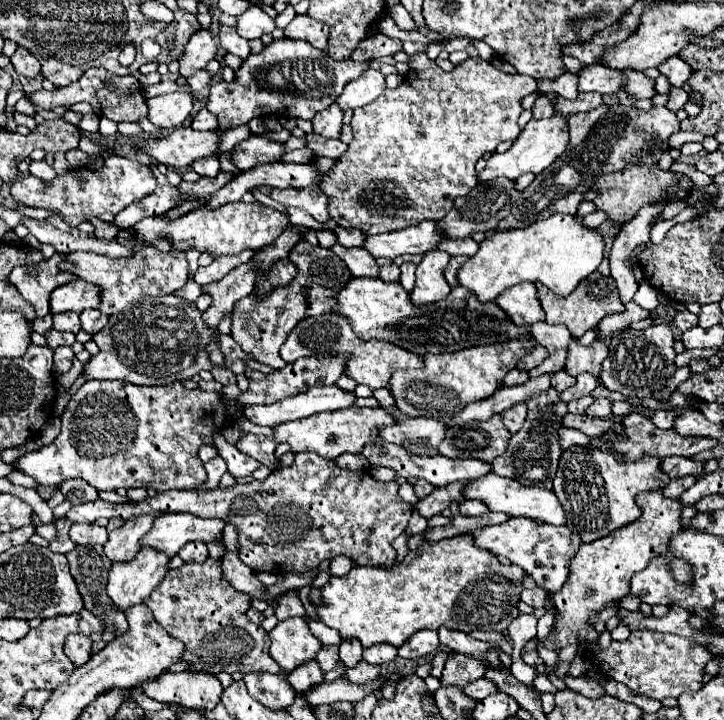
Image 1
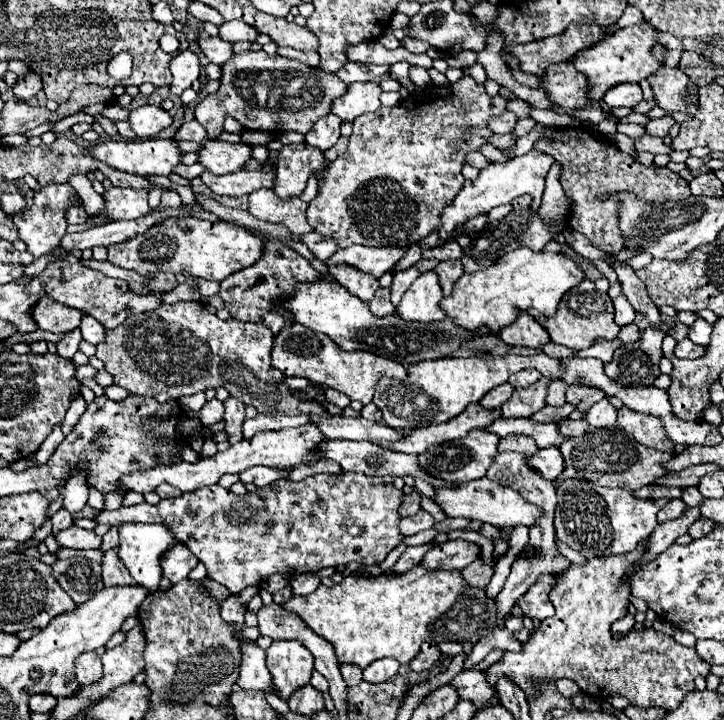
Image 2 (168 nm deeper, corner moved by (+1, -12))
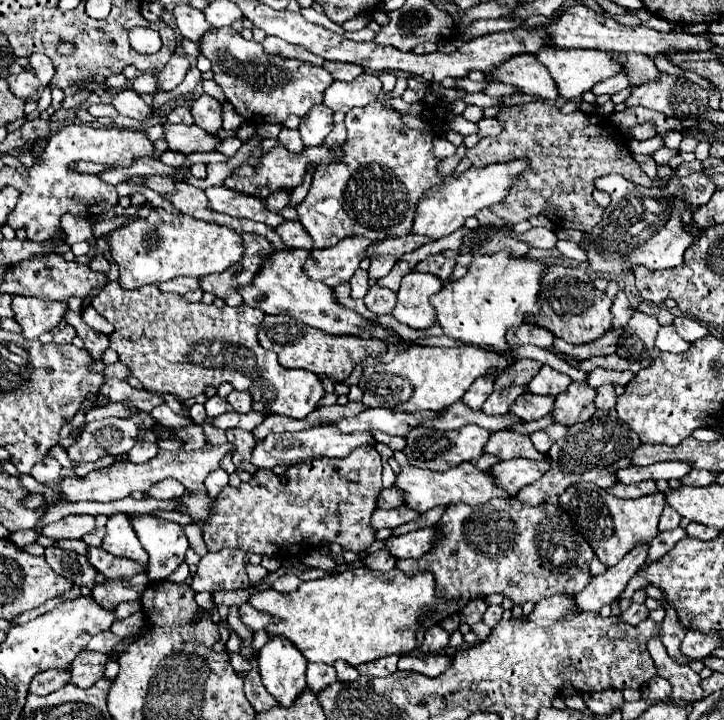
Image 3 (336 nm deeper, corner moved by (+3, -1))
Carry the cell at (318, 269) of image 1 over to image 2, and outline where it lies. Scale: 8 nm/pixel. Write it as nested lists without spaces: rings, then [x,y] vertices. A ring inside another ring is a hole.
[[[265,242],[263,256],[253,266],[243,268],[241,272],[235,272],[233,276],[225,278],[219,286],[219,296],[233,318],[241,322],[261,322],[267,328],[271,328],[273,334],[277,334],[283,326],[289,326],[291,320],[287,318],[287,312],[277,308],[277,302],[273,300],[291,294],[297,282],[313,282],[319,278],[321,274],[313,270],[303,256],[299,256],[297,252],[293,252],[283,244]]]

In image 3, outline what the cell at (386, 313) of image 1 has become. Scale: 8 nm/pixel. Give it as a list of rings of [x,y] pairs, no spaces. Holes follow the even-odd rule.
[[[295,249],[295,251],[277,251],[271,255],[269,261],[263,263],[261,273],[257,273],[253,285],[243,287],[243,299],[249,307],[261,309],[267,315],[289,315],[295,317],[297,321],[323,329],[331,335],[355,335],[355,337],[363,337],[363,339],[389,339],[389,337],[397,337],[399,335],[393,329],[387,329],[371,319],[365,319],[363,315],[351,311],[349,307],[341,305],[335,297],[333,287],[321,283],[321,281],[313,281],[305,275],[303,265],[305,261],[313,259],[311,251],[307,249]]]

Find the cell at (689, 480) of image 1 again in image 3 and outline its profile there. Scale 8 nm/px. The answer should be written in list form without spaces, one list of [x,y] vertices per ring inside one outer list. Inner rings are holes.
[[[665,505],[663,513],[661,513],[661,521],[659,521],[659,531],[671,531],[679,525],[679,521],[681,521],[679,513],[675,509],[671,509],[669,505]]]

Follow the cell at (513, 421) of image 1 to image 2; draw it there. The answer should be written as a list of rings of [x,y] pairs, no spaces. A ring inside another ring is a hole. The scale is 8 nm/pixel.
[[[507,436],[507,438],[501,438],[499,440],[499,446],[497,446],[499,452],[519,452],[519,454],[525,454],[525,456],[533,456],[537,452],[537,444],[533,444],[533,440],[529,436]]]

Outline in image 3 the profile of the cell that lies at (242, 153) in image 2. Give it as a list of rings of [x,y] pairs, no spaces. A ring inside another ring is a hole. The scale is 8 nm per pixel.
[[[165,123],[165,139],[169,149],[191,155],[197,151],[215,151],[221,139],[213,133],[203,131],[197,125],[171,125]]]

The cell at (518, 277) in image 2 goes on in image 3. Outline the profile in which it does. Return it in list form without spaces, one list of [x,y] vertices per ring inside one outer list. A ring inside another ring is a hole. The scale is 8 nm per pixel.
[[[503,249],[489,257],[479,257],[469,265],[461,279],[445,283],[443,289],[431,297],[431,305],[437,311],[437,321],[447,337],[475,343],[483,349],[491,347],[495,351],[503,351],[507,361],[513,363],[509,345],[505,343],[505,329],[519,325],[525,313],[539,313],[541,273],[547,273],[547,269],[549,265],[539,259],[513,257],[511,249]]]

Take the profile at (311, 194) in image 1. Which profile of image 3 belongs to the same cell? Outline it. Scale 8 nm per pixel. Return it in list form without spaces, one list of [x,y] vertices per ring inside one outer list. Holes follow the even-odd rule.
[[[225,185],[209,187],[209,189],[205,189],[205,195],[209,197],[211,209],[227,213],[231,217],[245,217],[245,219],[261,221],[269,227],[279,227],[285,221],[281,213],[269,211],[267,201],[257,195],[247,195],[247,193],[229,189]]]

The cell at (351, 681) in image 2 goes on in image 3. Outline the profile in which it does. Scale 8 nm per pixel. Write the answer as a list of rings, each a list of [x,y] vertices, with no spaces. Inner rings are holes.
[[[335,661],[335,669],[339,681],[355,681],[359,677],[359,671],[353,665],[347,665],[345,661]]]

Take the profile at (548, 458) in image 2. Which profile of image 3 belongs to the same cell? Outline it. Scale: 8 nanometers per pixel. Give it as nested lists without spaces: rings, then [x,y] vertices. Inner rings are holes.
[[[545,453],[543,459],[539,461],[525,457],[513,457],[509,461],[501,461],[499,465],[495,465],[495,469],[491,469],[491,473],[499,477],[499,485],[503,485],[503,489],[507,489],[511,495],[517,495],[521,487],[537,481],[549,469],[551,469],[551,457],[549,453]]]

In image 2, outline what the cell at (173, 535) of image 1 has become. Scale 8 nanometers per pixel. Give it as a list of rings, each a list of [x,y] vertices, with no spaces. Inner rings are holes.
[[[121,524],[121,528],[117,528],[117,530],[119,530],[117,556],[123,560],[129,574],[137,580],[139,586],[145,586],[149,592],[159,590],[161,554],[165,550],[169,550],[177,542],[177,538],[171,534],[171,530],[167,526],[161,526],[161,524]]]

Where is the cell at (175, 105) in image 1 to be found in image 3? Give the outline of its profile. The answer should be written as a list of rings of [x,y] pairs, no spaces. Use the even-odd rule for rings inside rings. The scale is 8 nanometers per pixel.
[[[131,89],[119,91],[117,97],[113,99],[113,107],[119,111],[119,115],[125,115],[125,117],[131,117],[131,119],[137,119],[137,121],[143,121],[153,113],[151,105],[147,105],[139,97],[139,93],[135,93]]]

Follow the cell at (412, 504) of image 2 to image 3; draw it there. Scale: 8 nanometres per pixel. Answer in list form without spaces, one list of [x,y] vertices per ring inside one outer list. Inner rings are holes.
[[[393,485],[393,487],[381,491],[379,507],[381,509],[393,509],[393,507],[399,507],[403,501],[405,501],[405,493],[397,485]]]

